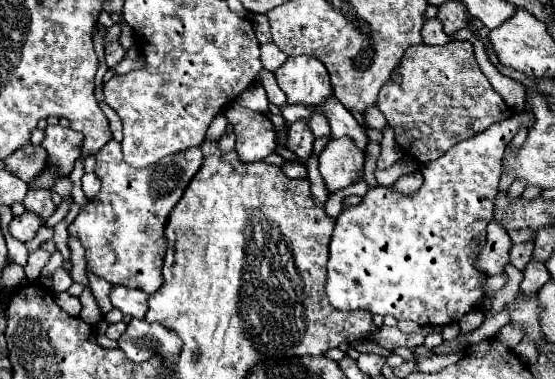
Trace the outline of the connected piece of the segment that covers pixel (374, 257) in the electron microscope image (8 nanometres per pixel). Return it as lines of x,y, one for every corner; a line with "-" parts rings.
515,112
511,118
499,122
499,124
493,124
489,126
487,130
483,130
481,134
469,138
469,140
463,140
459,144
455,144
449,152
445,152
439,160
433,160
433,162
427,162
425,164
425,186
421,186
421,190
415,194
415,196
403,196
403,194
397,194
393,188
385,188
385,186
377,186
377,188
371,188
365,198
363,198
363,204
359,206
343,206
343,212
339,214
337,218
337,224
335,224
335,230
333,230
333,236
331,236
331,246
329,246
329,262
327,262
327,298
329,302
339,308
339,310
357,310
357,308
363,308
363,310
369,310
371,314
391,314
395,316
397,320
413,320
421,326
443,326
443,324
451,324
451,322
459,322
459,318
471,310
475,310
481,302
483,302
483,280
485,276
475,270
473,266
473,260
477,258
479,250
483,248
483,244
477,244
477,240
485,240
487,236
487,224
489,220
493,218
493,210
495,210
495,198
497,198
497,186
499,186
499,178
501,178
501,166
499,166
499,158
503,158
503,152
507,148
507,144
513,140
513,136
517,134
517,130
521,126
527,126
531,128
535,122
535,118
527,112

